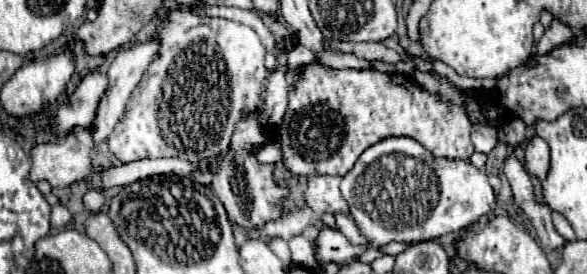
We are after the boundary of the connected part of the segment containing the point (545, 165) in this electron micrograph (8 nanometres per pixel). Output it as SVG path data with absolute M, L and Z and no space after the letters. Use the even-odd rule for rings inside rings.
M534 135L524 153L526 153L526 169L530 171L530 175L544 181L548 175L548 169L550 169L550 147L548 147L548 143L542 137Z

